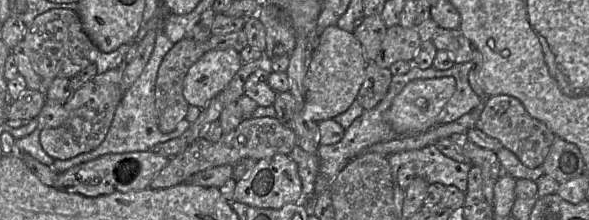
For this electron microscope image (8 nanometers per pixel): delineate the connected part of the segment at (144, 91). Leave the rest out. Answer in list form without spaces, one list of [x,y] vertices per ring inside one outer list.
[[[161,29],[157,31],[151,57],[140,77],[126,90],[123,99],[115,111],[109,131],[103,142],[91,152],[80,154],[68,160],[55,160],[52,168],[56,173],[62,173],[77,165],[107,154],[151,151],[158,144],[181,137],[190,128],[191,123],[186,119],[180,121],[176,129],[170,133],[162,133],[158,128],[158,116],[155,106],[156,79],[162,60],[174,45]]]

